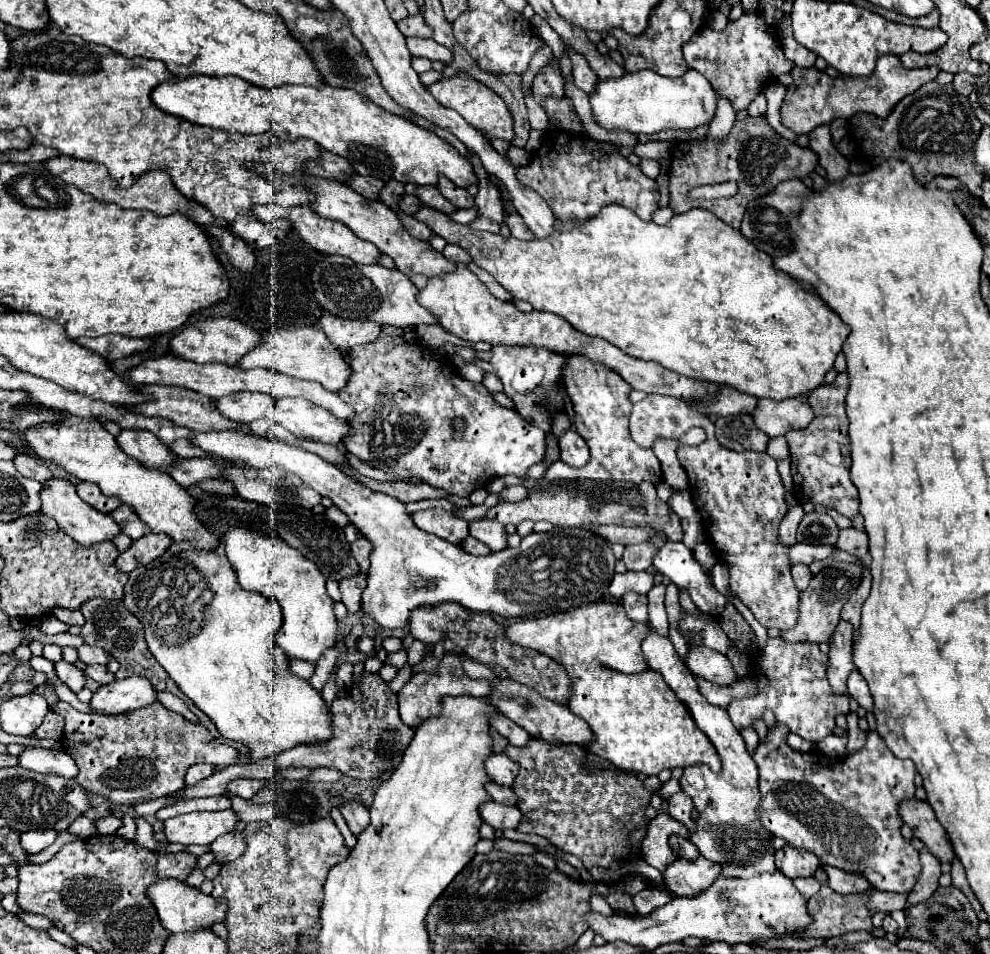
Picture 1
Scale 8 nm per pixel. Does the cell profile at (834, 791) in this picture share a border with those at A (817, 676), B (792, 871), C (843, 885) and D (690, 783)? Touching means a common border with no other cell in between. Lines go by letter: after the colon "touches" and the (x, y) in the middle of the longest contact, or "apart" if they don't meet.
A: touches (784, 725)
B: touches (807, 851)
C: touches (849, 871)
D: touches (758, 775)

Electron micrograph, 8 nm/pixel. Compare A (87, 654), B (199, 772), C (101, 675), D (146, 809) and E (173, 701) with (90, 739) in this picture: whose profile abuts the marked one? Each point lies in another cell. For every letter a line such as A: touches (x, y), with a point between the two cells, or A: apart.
A: apart
B: touches (194, 765)
C: apart
D: touches (152, 800)
E: touches (176, 711)

